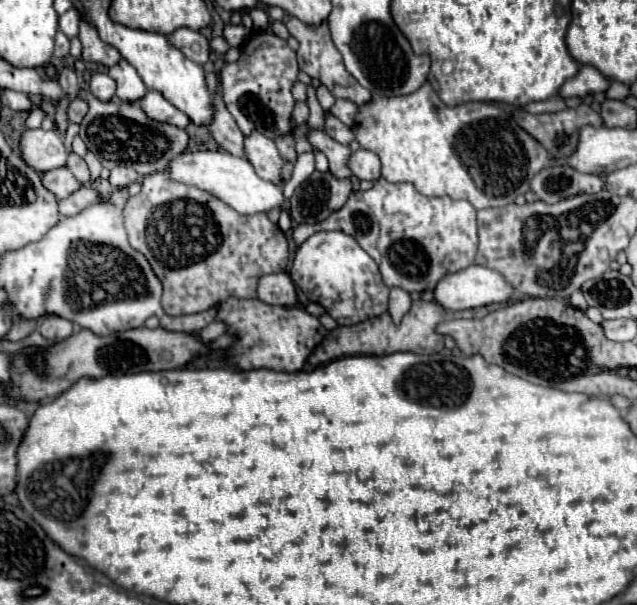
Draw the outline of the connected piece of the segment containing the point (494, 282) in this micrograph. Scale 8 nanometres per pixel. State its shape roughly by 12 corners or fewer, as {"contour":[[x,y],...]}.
{"contour":[[487,266],[447,274],[435,300],[447,310],[515,300]]}

